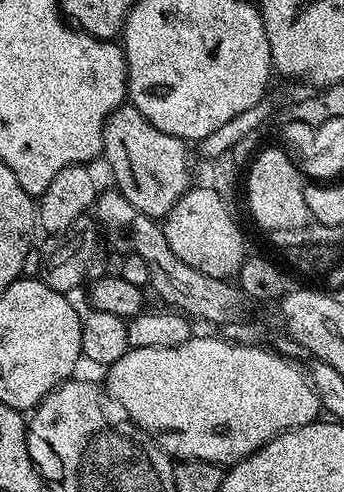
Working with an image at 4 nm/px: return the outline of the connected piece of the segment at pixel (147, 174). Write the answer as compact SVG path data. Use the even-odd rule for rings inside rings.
M130 104L113 111L103 129L102 157L107 158L107 166L115 177L114 185L133 208L156 220L166 219L192 189L191 154L187 149L184 139L161 132L161 128L149 124L137 107Z

